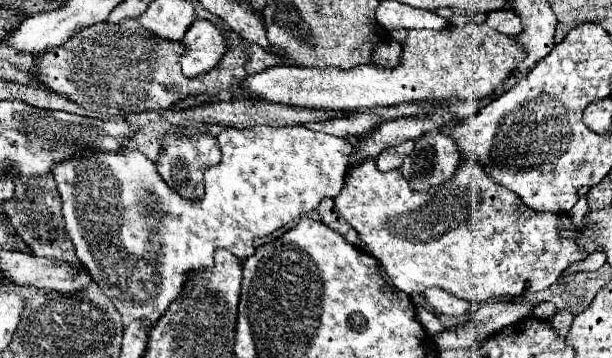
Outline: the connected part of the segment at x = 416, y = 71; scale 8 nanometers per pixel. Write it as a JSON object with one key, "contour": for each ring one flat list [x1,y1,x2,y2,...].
{"contour":[[465,24,465,26,447,26,443,30,409,30,409,36,407,40,403,42,403,56,401,56,401,62,399,66,395,68,373,68,373,66,357,66,357,68,351,68,351,70,319,70,319,68,299,68,299,66,289,66,289,64,279,64,279,66,271,66,263,72,257,72,257,74,251,74,243,80,243,92,249,94,251,100,265,100,265,102,275,102,275,104,287,104,287,106,299,106,299,108,311,108,311,110,333,110,333,112,341,112,341,110,361,110,361,108,371,108,371,106,399,106,403,102,413,102,413,100,425,100,429,98,431,104,435,102,443,102,451,96,455,98,463,98,463,100,469,100,469,102,479,102,483,96,491,96,495,92,501,92,503,90,503,82,507,80,509,72,523,60,523,48,519,44,515,44,509,36,505,34,499,34,495,30,491,30,487,24]]}

